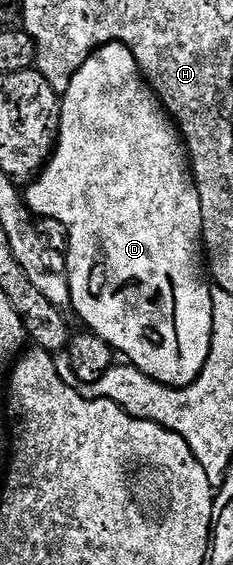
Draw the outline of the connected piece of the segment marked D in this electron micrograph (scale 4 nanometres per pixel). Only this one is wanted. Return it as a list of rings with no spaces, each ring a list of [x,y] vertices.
[[[110,42],[103,45],[82,63],[60,102],[60,136],[56,138],[56,150],[48,164],[40,170],[35,181],[26,189],[26,204],[37,218],[49,217],[52,221],[64,225],[68,232],[68,261],[66,272],[72,296],[71,308],[85,321],[87,328],[97,333],[111,345],[117,354],[125,353],[127,360],[141,369],[147,377],[153,377],[163,385],[182,389],[192,385],[202,371],[212,346],[212,291],[213,286],[206,276],[206,261],[202,256],[204,232],[202,231],[202,199],[198,199],[198,187],[192,177],[192,167],[188,160],[188,148],[176,127],[176,122],[168,116],[156,92],[144,80],[134,55],[125,45]]]

